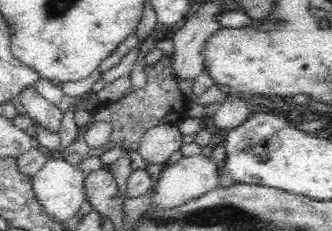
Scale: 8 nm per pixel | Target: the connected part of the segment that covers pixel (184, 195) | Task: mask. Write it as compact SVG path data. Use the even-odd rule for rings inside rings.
M183 156L160 173L152 193L153 206L172 207L211 191L219 185L218 167L213 156Z

